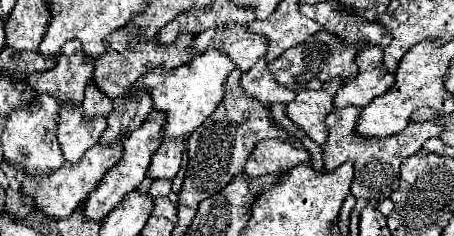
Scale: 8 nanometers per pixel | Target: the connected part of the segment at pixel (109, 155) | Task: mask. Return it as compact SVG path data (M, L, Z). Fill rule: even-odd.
M117 141L115 145L111 147L103 147L103 145L95 145L91 147L83 159L77 163L77 165L69 165L65 163L59 171L51 173L51 175L45 175L45 177L37 177L37 179L25 179L21 191L33 199L33 209L43 213L47 219L65 219L69 217L77 207L83 205L83 201L87 201L89 193L93 193L93 189L97 189L97 185L101 183L101 179L105 177L105 173L117 165L117 161L121 159L121 151L123 151L123 145Z

